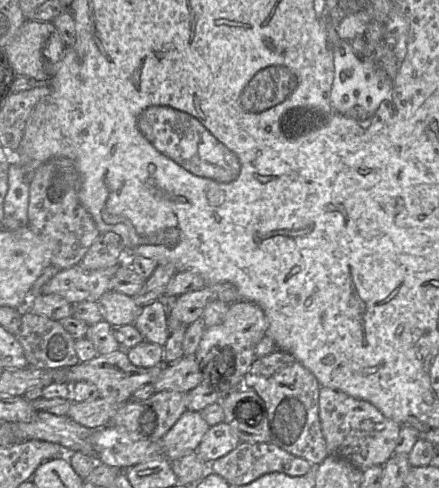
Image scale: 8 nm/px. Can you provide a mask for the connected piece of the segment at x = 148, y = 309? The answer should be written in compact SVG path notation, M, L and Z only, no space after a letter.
M155 300L142 307L133 325L145 341L161 345L170 337L168 328L168 305L164 300Z

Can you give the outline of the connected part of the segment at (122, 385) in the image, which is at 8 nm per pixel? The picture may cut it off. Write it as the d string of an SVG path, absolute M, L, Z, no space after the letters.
M118 350L109 354L98 354L91 360L79 362L73 366L56 368L53 371L53 378L58 381L57 383L69 385L79 381L92 383L97 387L99 397L105 398L109 402L125 403L132 398L138 388L153 383L168 365L162 361L153 367L138 367L130 362L127 351Z

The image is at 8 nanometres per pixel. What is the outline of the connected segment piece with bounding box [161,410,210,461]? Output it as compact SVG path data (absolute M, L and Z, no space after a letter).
M187 410L161 438L163 454L173 461L195 451L209 428L200 412Z

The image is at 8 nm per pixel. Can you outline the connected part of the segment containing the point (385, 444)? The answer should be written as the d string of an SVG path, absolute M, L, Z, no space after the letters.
M320 385L319 418L329 455L341 457L361 470L364 470L372 466L384 465L394 454L401 425L387 418L378 408L368 401Z

